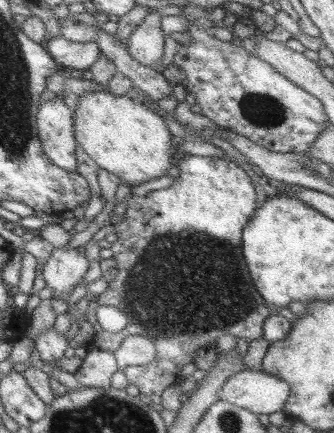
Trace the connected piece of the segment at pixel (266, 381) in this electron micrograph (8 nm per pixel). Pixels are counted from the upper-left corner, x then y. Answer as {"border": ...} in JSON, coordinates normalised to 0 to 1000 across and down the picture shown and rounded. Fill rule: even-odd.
{"border":[[[728,852],[701,861],[656,901],[662,926],[710,935],[763,958],[844,949],[868,889],[787,855]]]}

